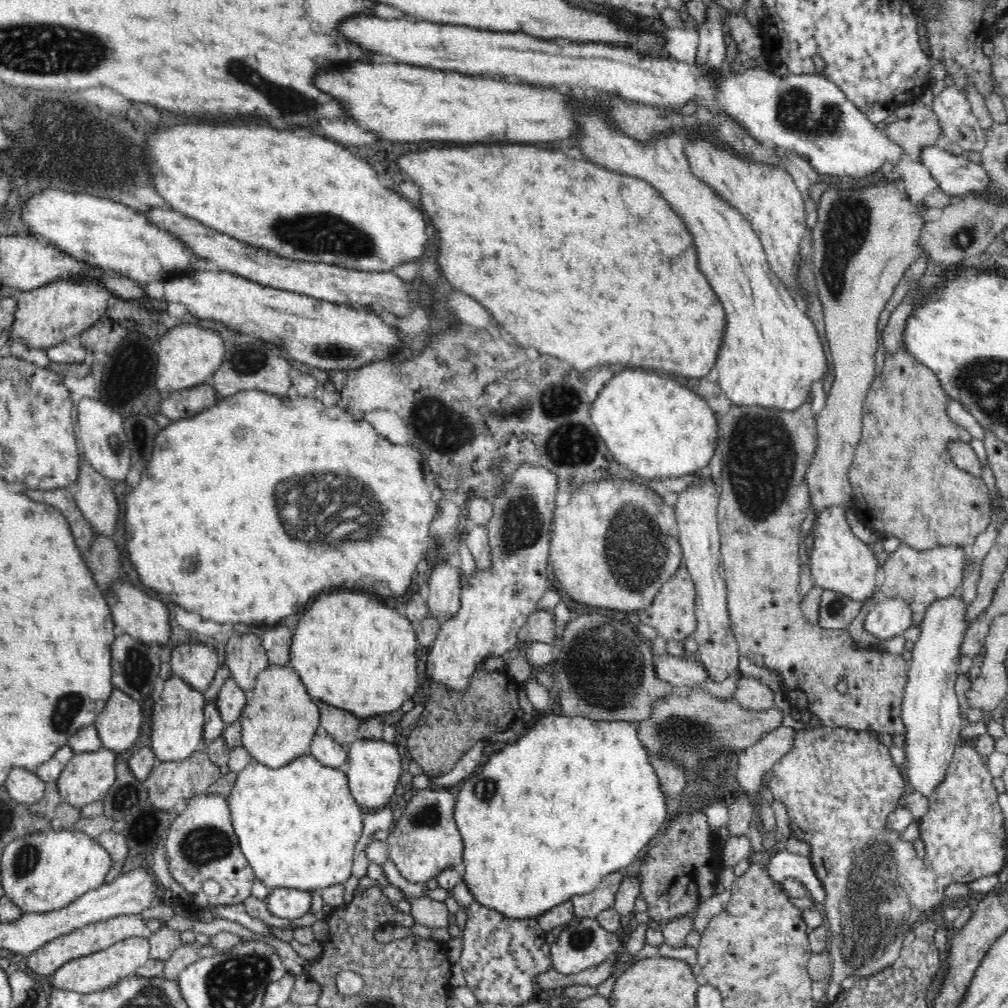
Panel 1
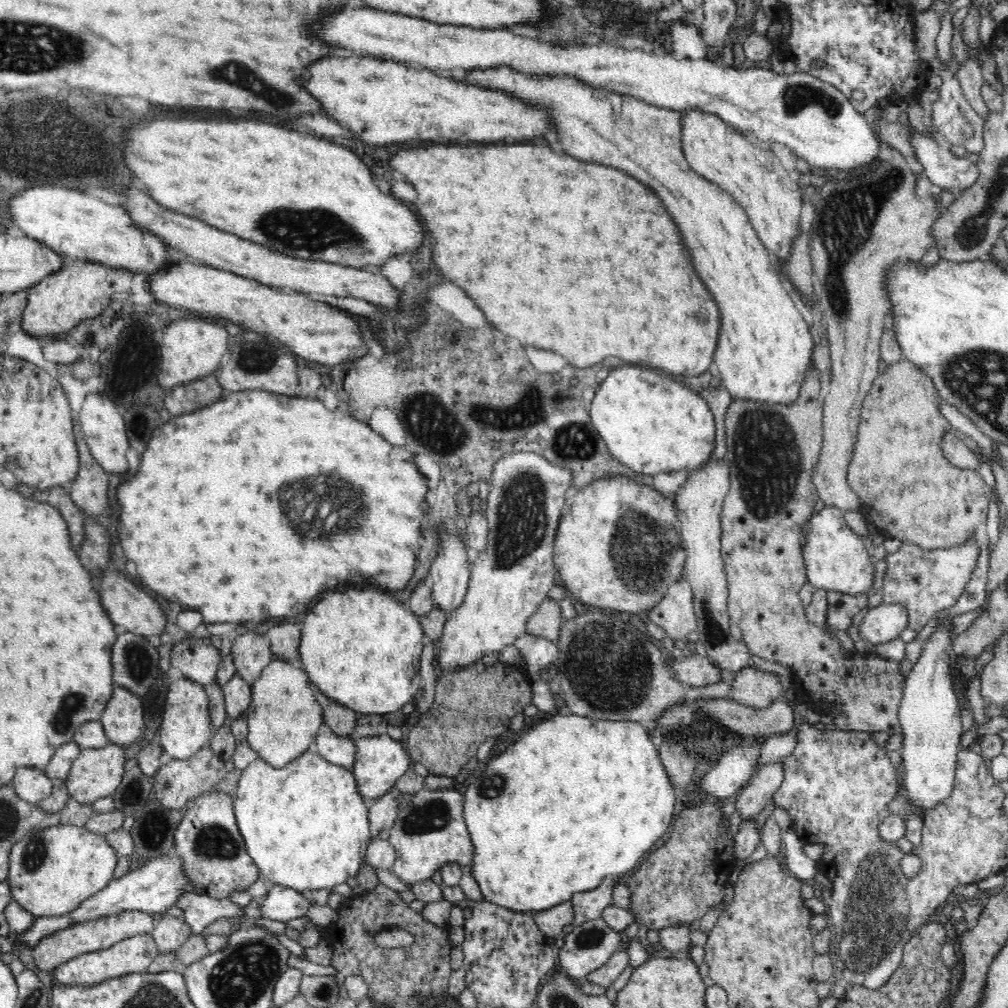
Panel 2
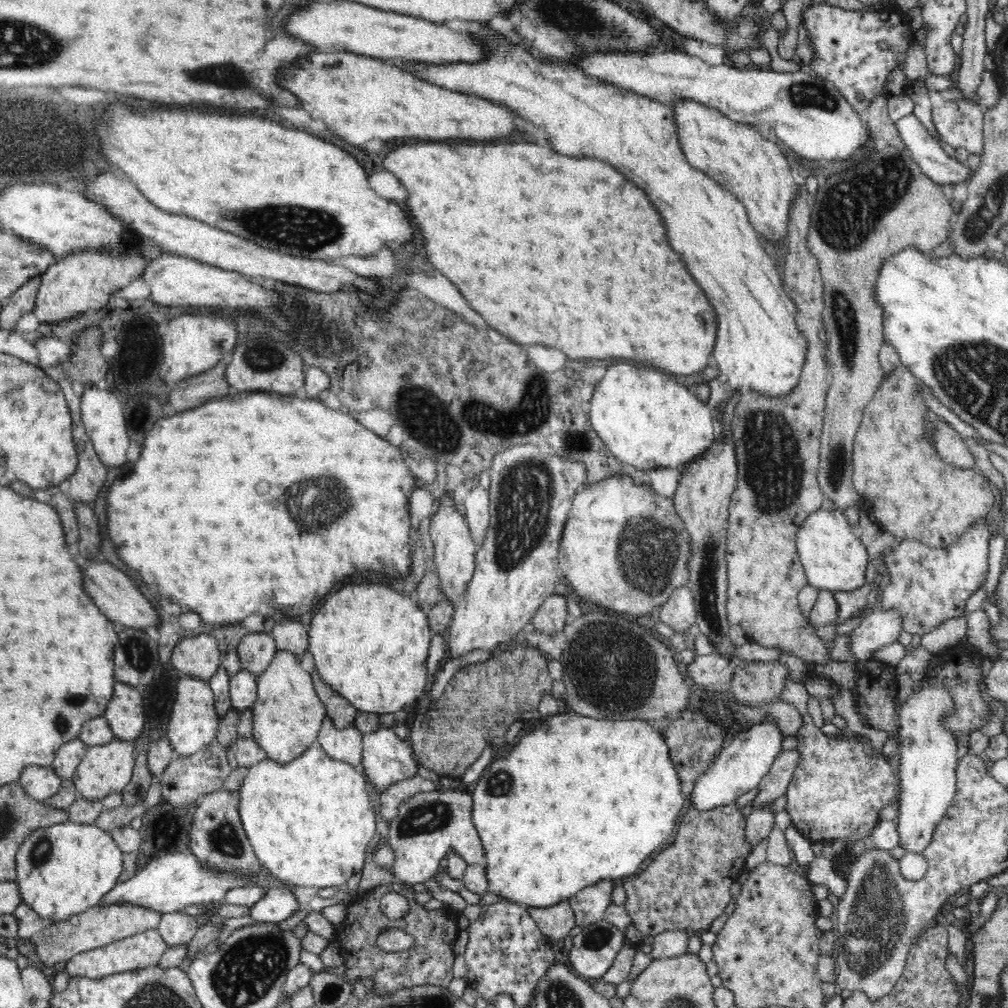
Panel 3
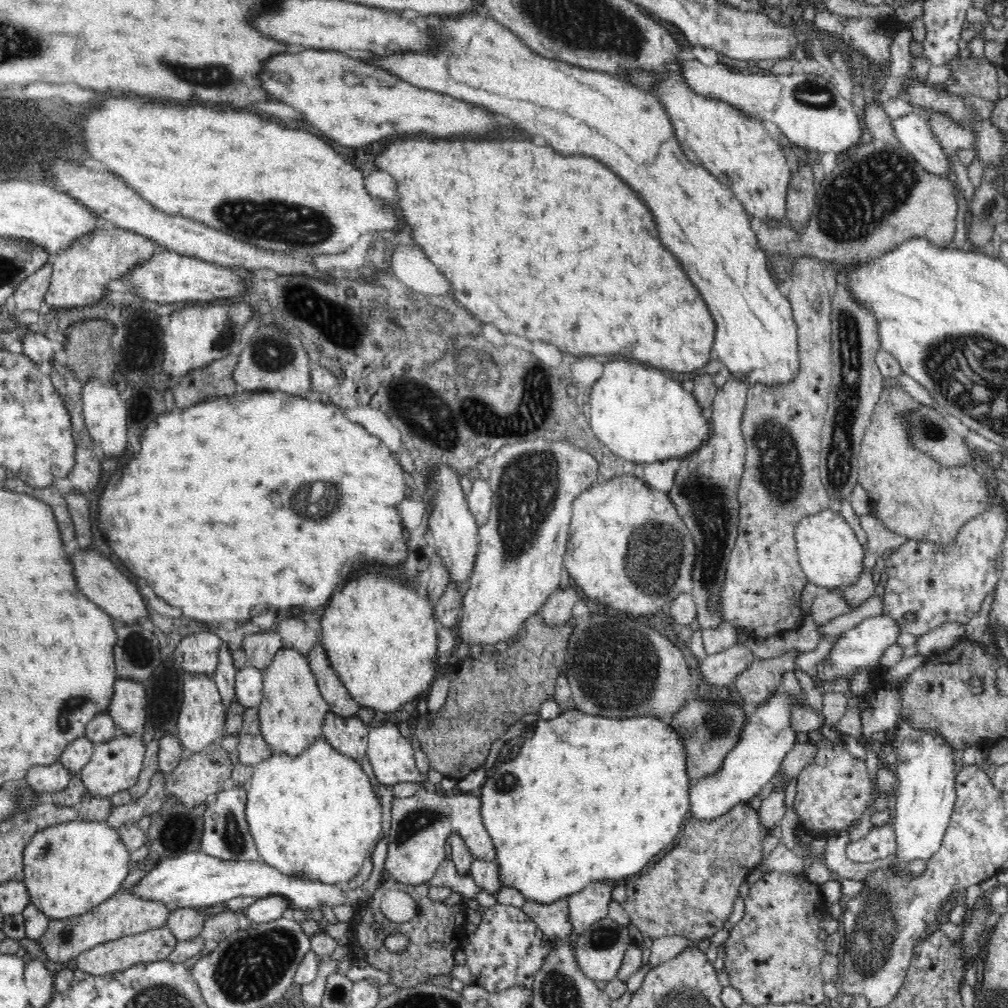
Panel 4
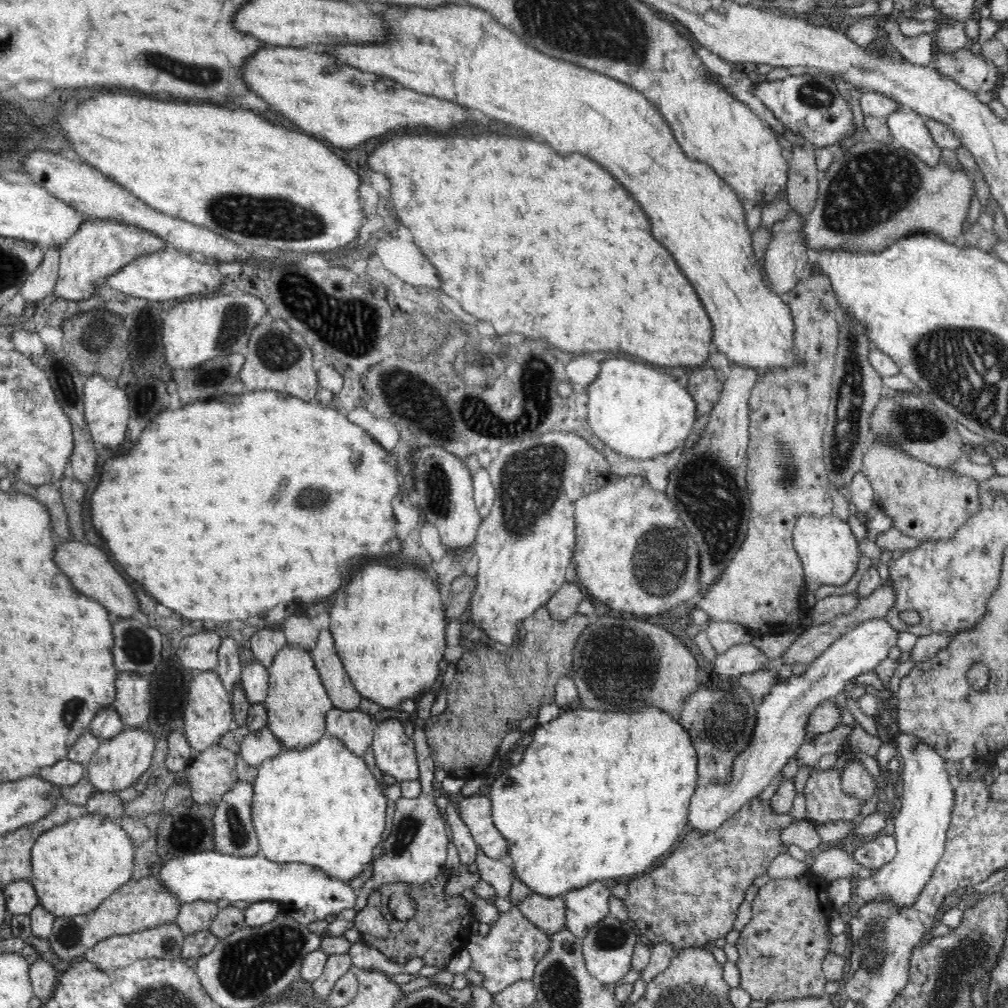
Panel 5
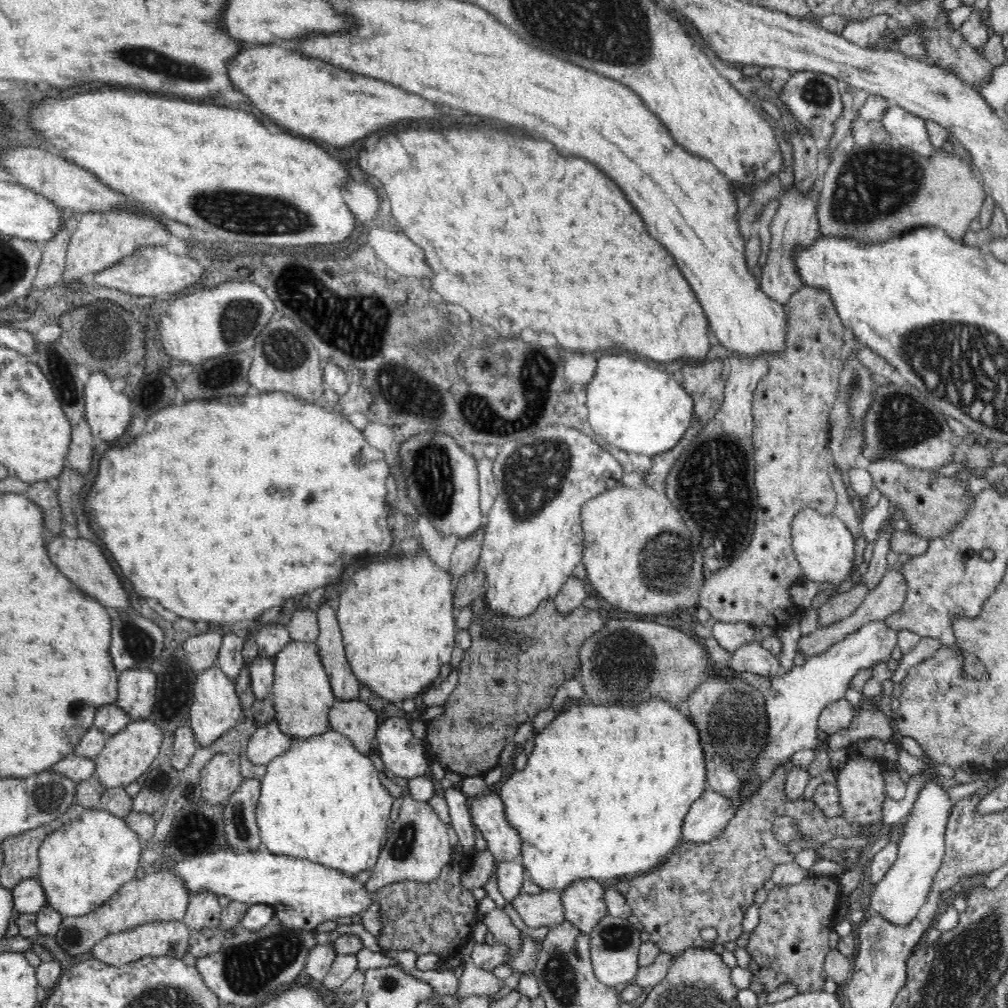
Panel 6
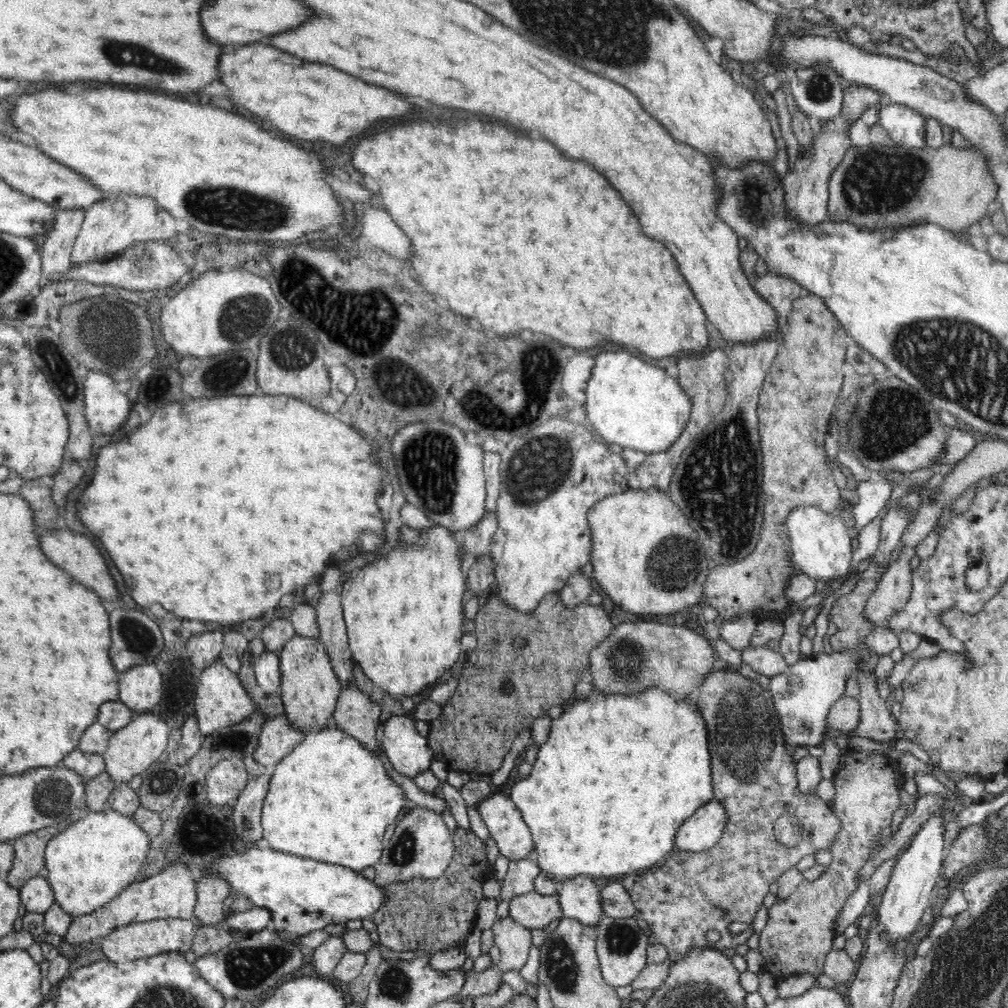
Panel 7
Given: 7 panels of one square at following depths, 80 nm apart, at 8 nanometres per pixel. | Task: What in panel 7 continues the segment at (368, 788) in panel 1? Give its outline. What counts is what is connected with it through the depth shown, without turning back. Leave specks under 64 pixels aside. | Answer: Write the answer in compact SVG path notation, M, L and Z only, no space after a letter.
M407 715L391 716L384 723L384 737L380 741L394 770L411 778L428 770L430 764L432 764L432 759L434 759L434 753L428 744L427 738L418 733L414 723L415 721Z

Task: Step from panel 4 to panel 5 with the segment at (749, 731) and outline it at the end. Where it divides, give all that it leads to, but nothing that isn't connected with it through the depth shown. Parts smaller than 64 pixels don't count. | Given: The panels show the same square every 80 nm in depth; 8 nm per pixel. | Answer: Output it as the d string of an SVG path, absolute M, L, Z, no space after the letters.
M885 618L866 620L839 637L820 657L809 662L804 674L792 674L770 686L770 694L757 706L758 718L750 746L734 758L732 778L724 784L710 782L699 785L692 794L687 814L687 831L695 830L700 834L708 834L719 830L721 824L732 818L746 802L758 797L774 776L786 766L788 760L798 752L798 748L808 741L810 732L807 732L806 724L812 712L830 698L834 701L842 699L846 685L852 678L873 672L874 668L888 657L889 650L897 646L898 634Z

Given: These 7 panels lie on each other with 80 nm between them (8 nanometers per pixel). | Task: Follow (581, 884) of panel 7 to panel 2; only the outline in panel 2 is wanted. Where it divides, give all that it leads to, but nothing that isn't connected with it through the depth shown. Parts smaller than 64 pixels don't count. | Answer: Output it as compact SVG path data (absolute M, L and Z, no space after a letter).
M606 876L594 890L577 892L572 898L574 924L580 925L588 920L598 920L606 907L613 904L613 892L618 879Z

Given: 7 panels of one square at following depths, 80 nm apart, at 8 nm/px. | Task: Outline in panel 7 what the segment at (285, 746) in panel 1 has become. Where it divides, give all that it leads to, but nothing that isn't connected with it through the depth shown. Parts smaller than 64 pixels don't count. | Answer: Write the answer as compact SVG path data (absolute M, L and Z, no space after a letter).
M294 636L278 652L280 657L280 691L285 714L290 725L298 731L308 734L321 731L332 725L332 714L337 708L337 698L340 689L338 677L332 669L326 647L318 638L303 638Z

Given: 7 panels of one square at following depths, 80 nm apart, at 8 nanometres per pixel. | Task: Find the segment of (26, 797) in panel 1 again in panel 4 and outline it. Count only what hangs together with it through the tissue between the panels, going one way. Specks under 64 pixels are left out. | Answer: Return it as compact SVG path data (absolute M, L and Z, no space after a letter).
M60 761L50 766L35 766L26 772L26 786L30 785L36 796L49 797L66 788L74 775Z

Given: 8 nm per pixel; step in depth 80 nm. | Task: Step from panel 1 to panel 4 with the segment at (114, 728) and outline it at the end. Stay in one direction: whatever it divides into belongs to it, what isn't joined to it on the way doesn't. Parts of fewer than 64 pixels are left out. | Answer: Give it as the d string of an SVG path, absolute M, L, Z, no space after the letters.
M118 678L108 708L120 734L136 734L143 730L146 720L147 693L140 681Z

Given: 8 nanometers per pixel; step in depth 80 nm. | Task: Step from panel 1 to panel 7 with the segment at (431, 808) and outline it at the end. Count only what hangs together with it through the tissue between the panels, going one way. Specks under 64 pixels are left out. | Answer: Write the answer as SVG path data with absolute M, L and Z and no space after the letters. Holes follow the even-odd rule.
M496 793L478 802L476 808L496 841L499 854L510 861L532 857L535 850L532 833L508 794ZM418 806L396 823L392 837L386 840L381 857L374 866L374 883L384 887L412 878L440 878L454 856L454 839L441 814Z

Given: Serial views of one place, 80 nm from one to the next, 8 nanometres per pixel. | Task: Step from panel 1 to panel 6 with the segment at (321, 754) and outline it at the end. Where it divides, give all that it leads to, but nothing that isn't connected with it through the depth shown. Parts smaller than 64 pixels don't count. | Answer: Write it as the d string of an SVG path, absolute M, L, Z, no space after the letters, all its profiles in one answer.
M360 699L337 701L329 713L330 726L332 730L348 737L354 747L366 755L370 753L378 728L376 714Z

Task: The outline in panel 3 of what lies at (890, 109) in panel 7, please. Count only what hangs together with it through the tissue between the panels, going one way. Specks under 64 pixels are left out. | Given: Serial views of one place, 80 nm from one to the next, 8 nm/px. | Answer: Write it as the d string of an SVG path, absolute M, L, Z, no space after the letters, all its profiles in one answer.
M914 114L900 118L895 124L906 151L934 183L943 186L967 183L970 180L974 173L969 165L954 161L948 156Z

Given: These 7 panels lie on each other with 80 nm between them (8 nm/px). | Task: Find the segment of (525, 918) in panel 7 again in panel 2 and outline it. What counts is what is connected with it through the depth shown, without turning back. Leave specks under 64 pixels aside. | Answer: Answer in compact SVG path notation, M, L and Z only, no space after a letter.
M563 902L548 910L531 914L539 929L549 937L557 937L566 933L574 925L573 904Z

